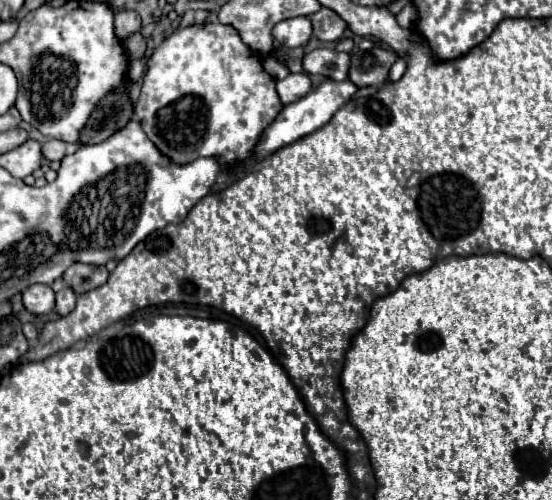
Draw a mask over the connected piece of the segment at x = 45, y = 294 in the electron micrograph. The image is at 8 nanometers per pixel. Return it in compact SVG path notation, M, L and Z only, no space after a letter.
M35 283L23 291L23 303L25 309L35 315L49 313L55 309L55 291L49 285Z

